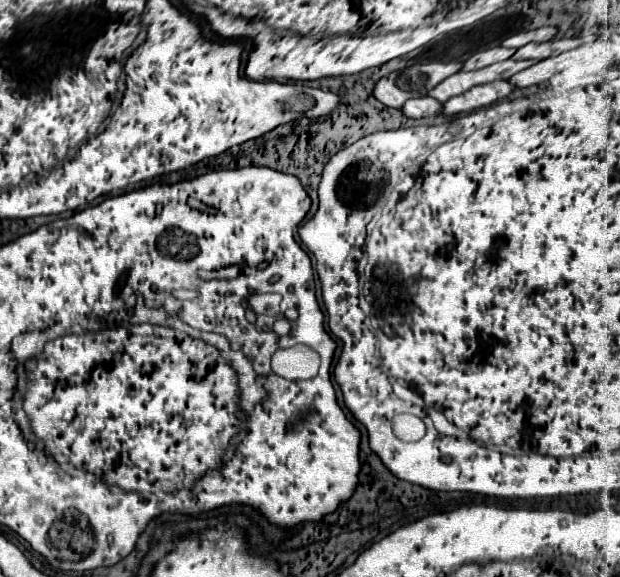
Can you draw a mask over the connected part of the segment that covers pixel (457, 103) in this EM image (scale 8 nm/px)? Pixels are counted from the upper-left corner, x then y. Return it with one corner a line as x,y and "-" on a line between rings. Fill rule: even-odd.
497,80
497,82
489,82
489,84
481,84
481,86
473,86
467,94
459,94
453,96
451,100
447,100
443,104
441,114
453,116
453,114
463,114
463,112
473,112
477,108
489,106
497,100
503,100
509,96
511,92
511,82
509,80

